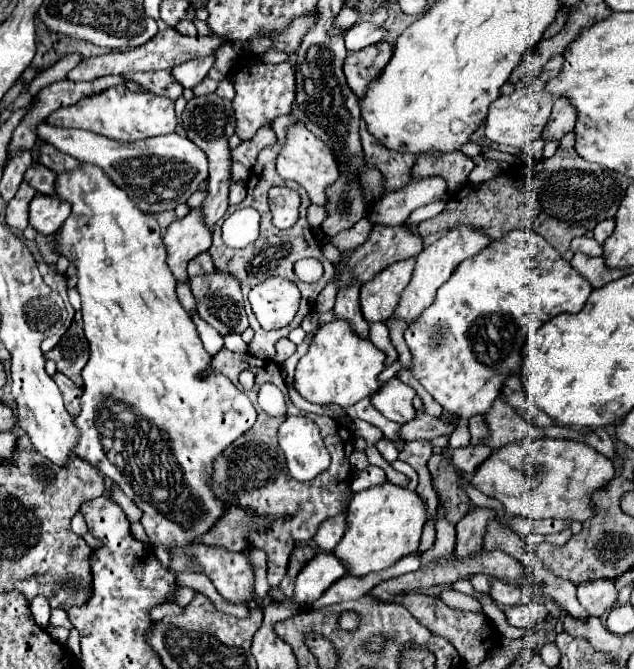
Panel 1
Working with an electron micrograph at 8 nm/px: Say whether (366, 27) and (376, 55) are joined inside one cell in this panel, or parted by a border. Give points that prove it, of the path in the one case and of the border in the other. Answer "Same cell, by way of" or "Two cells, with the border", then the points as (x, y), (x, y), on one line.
Two cells, with the border (348, 53), (358, 52), (359, 50), (367, 49), (367, 46), (378, 45), (379, 42), (384, 41)

